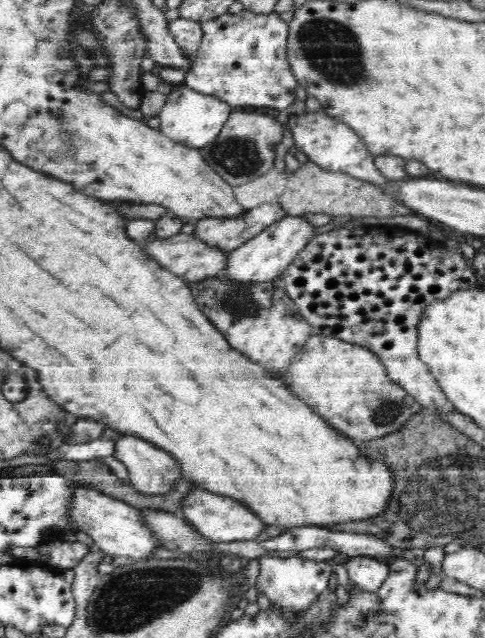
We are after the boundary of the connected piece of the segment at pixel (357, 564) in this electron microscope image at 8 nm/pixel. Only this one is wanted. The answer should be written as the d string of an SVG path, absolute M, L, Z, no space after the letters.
M359 555L346 562L349 579L354 580L359 588L375 592L379 584L385 580L388 562L373 556Z

